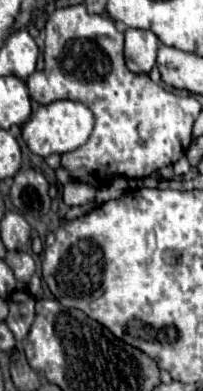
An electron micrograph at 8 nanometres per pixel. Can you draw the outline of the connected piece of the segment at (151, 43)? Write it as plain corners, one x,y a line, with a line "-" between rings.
127,29
125,31
125,61
133,73
149,73
155,65
159,39
153,31

